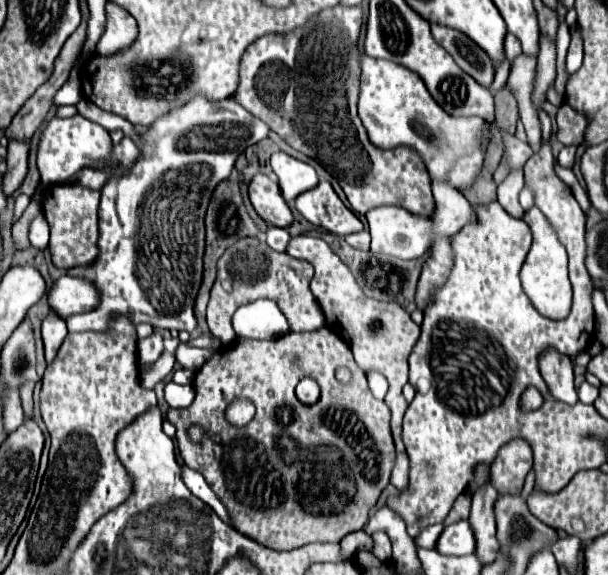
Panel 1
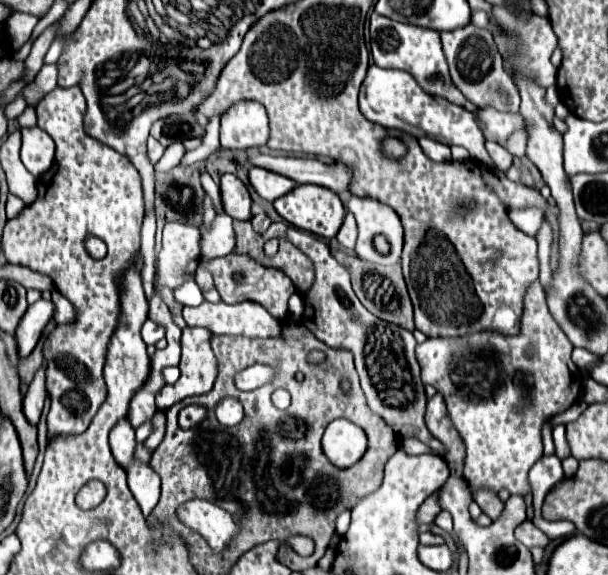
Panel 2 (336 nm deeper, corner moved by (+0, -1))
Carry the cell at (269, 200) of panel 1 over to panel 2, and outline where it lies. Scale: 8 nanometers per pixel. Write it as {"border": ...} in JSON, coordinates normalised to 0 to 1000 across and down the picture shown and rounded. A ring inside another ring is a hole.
{"border":[[[370,301],[363,308],[363,339],[367,339],[367,363],[373,374],[380,374],[383,381],[413,384],[416,350],[413,350],[406,322],[393,308]]]}

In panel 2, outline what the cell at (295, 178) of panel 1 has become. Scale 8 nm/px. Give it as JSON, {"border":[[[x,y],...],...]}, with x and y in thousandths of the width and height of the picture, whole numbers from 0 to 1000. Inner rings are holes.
{"border":[[[416,290],[410,297],[410,315],[419,325],[419,332],[439,350],[452,350],[456,343],[475,336],[488,322],[482,311],[449,301],[449,297],[439,297],[433,290]]]}

